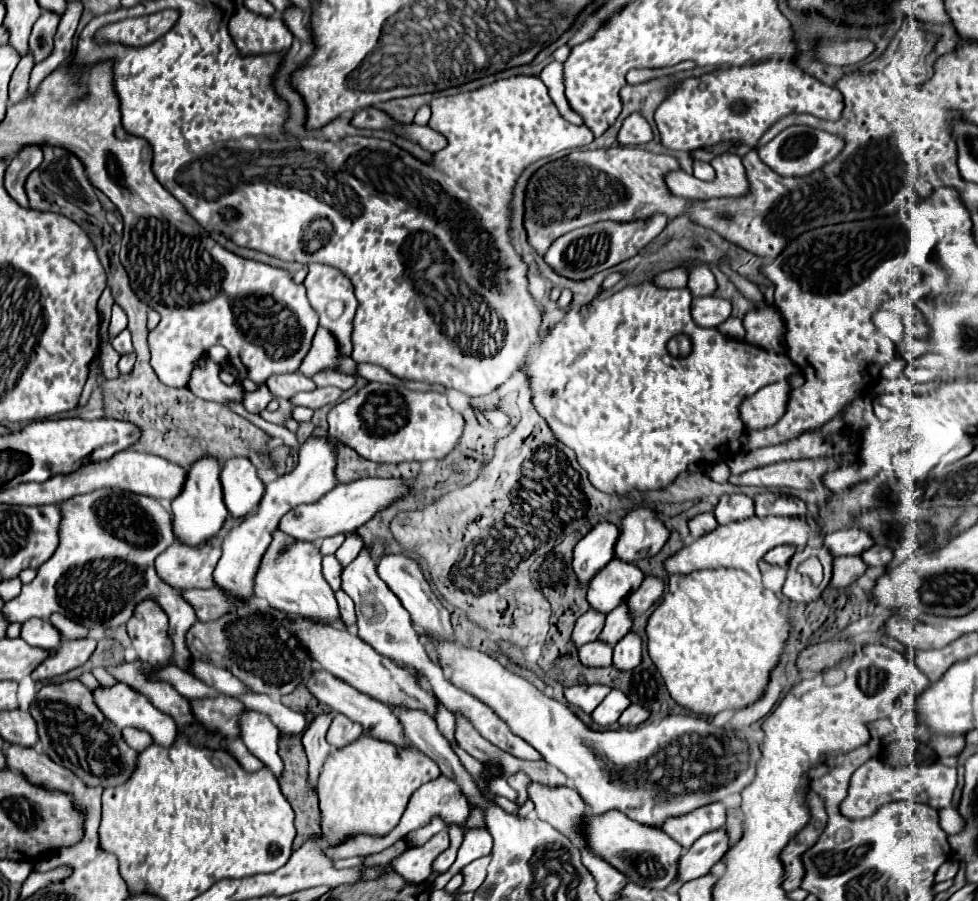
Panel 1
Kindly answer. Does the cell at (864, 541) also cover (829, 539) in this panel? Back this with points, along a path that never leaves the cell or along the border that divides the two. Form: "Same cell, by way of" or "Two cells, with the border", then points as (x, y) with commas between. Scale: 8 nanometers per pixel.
Same cell, by way of (850, 546), (839, 539)

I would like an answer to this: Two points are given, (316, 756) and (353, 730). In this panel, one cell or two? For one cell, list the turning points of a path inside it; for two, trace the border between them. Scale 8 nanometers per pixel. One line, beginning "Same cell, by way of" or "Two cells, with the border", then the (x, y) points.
Two cells, with the border (332, 748), (331, 744), (326, 740), (326, 736), (328, 728), (330, 727), (332, 720), (334, 719), (334, 714)

